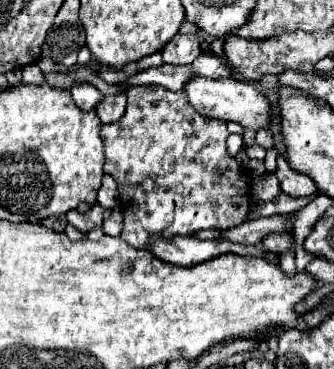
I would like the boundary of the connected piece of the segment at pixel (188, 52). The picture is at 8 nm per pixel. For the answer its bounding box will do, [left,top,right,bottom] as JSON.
[161,34,201,64]

